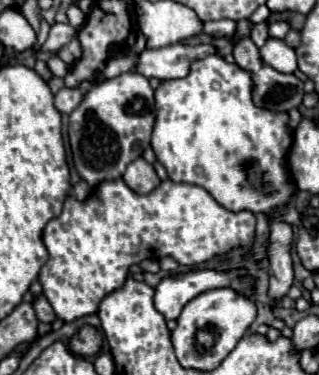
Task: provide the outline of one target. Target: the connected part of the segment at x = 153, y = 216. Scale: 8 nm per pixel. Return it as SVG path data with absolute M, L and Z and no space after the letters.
M116 179L116 181L100 183L98 187L94 187L92 193L90 193L90 197L88 197L84 203L76 201L74 195L70 195L70 197L64 201L64 211L62 211L62 215L56 217L56 219L52 219L52 221L46 225L46 229L44 229L42 239L44 239L44 245L46 245L46 249L48 249L48 261L46 261L44 267L40 269L38 279L40 279L40 283L42 283L42 291L44 291L46 299L52 303L52 309L54 309L56 317L58 317L60 321L74 321L74 319L78 319L78 317L96 313L100 299L104 299L108 293L112 293L114 289L118 289L118 287L124 285L124 279L128 277L128 267L130 267L132 263L140 263L140 261L144 261L144 259L156 259L156 261L158 261L158 259L162 259L162 257L170 255L170 257L174 257L180 265L200 265L200 263L212 259L214 255L232 249L234 245L246 245L246 247L250 247L252 241L254 241L254 229L256 229L256 219L254 219L254 213L252 213L252 211L236 211L236 213L234 213L234 211L228 211L228 209L220 207L220 205L212 199L212 195L208 195L208 191L204 191L202 187L192 187L192 185L186 185L186 183L172 183L170 179L166 179L166 181L162 181L152 193L148 193L148 195L138 195L138 193L134 193L122 179Z

